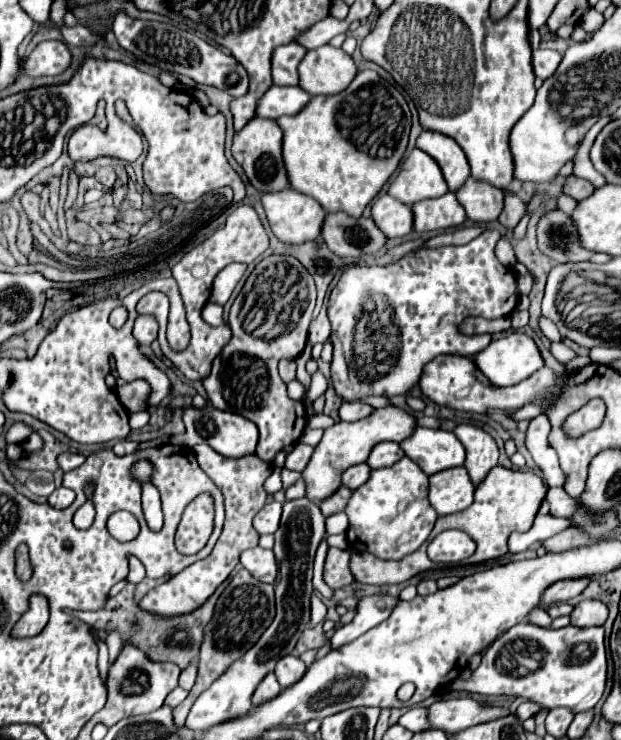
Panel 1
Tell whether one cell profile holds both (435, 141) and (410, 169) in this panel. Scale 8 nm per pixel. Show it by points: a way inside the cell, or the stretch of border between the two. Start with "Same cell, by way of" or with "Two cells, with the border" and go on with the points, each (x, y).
Two cells, with the border (417, 147), (437, 162), (450, 191)

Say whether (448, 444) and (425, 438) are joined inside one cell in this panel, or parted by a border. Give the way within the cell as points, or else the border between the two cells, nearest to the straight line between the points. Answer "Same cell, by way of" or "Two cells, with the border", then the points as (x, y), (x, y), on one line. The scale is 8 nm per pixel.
Same cell, by way of (437, 437)

